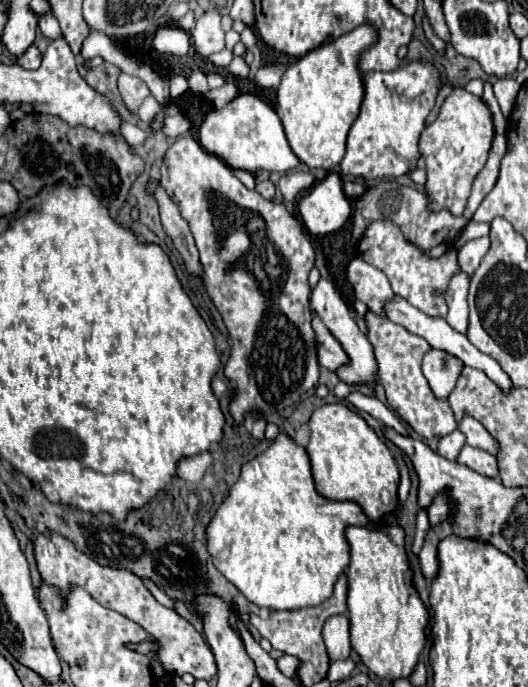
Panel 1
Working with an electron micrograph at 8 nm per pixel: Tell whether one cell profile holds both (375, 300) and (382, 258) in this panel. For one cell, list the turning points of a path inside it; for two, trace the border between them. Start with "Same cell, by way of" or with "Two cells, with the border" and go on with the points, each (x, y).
Two cells, with the border (356, 255), (386, 274), (392, 286), (392, 291), (397, 295), (397, 298)

